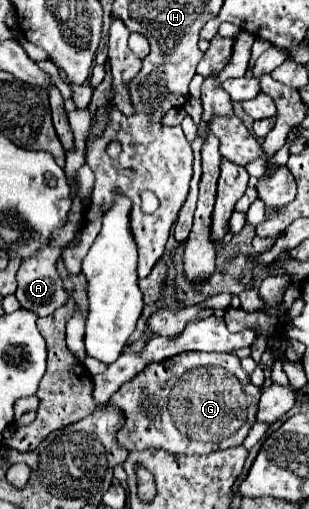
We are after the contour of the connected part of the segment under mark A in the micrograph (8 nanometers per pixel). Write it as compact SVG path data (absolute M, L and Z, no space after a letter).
M76 194L74 201L72 201L72 209L68 213L68 221L56 229L52 235L50 235L50 243L40 247L34 255L30 255L28 259L22 261L20 269L18 269L18 289L16 289L16 297L20 301L20 305L24 309L30 309L30 311L36 311L40 317L46 317L50 315L54 309L58 309L58 305L64 305L66 303L66 291L62 287L62 279L56 271L56 261L60 257L60 253L64 251L64 247L76 237L76 231L80 227L80 217L84 213L84 203L80 203L80 199Z

